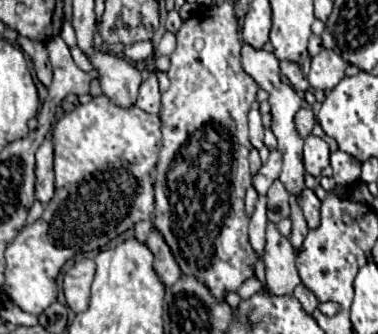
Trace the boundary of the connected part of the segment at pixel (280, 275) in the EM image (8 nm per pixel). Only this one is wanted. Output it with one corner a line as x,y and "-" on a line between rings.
267,225
265,245
265,283
273,295
291,295
301,283
295,273
295,251
287,237
283,237
275,225

